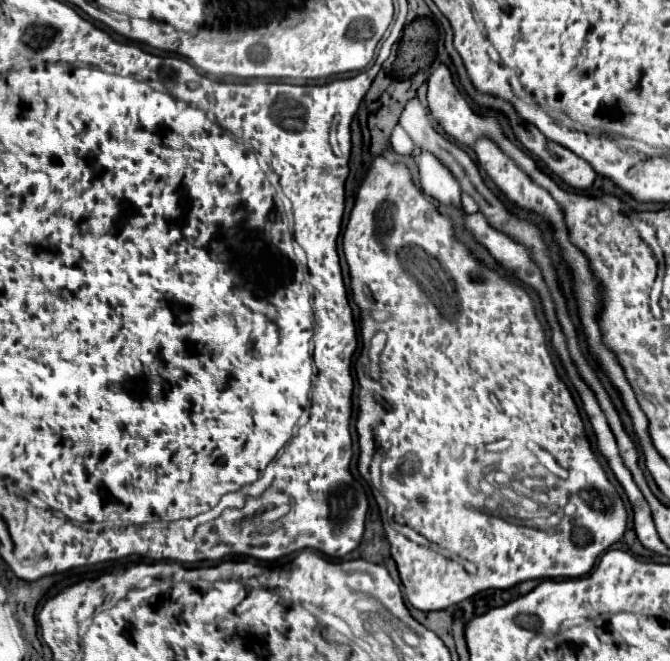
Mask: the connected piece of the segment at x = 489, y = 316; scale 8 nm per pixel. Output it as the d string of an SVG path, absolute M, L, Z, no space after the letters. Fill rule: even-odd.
M384 155L372 161L372 167L358 189L344 231L344 255L362 319L368 321L370 311L388 311L392 315L378 327L388 335L380 355L380 379L368 381L366 367L356 365L360 383L360 413L356 419L360 437L358 467L380 505L384 531L392 545L392 557L398 565L408 601L420 611L436 611L456 605L481 591L510 589L528 579L588 575L596 559L622 539L626 529L626 509L590 449L578 407L570 389L560 381L552 365L544 329L534 315L534 305L526 289L484 269L470 251L454 239L454 229L448 217L440 215L430 199L412 183L410 171L402 163L390 163ZM520 321L522 327L528 323L524 335L518 331ZM376 395L386 399L392 409L380 405ZM491 395L497 400L498 407L490 401ZM376 445L382 449L380 485L372 481L370 473ZM487 474L493 474L496 484L509 485L520 496L528 497L528 492L535 491L535 501L542 507L550 507L549 501L561 501L559 506L564 507L565 514L572 515L568 531L556 529L548 533L514 525L500 517L486 517L484 511L472 509L468 501L474 490L479 492L480 479L486 478ZM398 523L412 527L428 541L438 543L452 553L442 557L430 547L410 541L398 531ZM466 561L476 565L476 575L470 575L464 569Z

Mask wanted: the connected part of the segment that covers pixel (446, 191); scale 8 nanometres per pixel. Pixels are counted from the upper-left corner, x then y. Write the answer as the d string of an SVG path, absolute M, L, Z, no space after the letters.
M422 153L418 157L418 169L420 169L420 185L426 195L434 197L442 205L462 207L460 187L450 175L450 171L438 159L434 159L430 153Z

